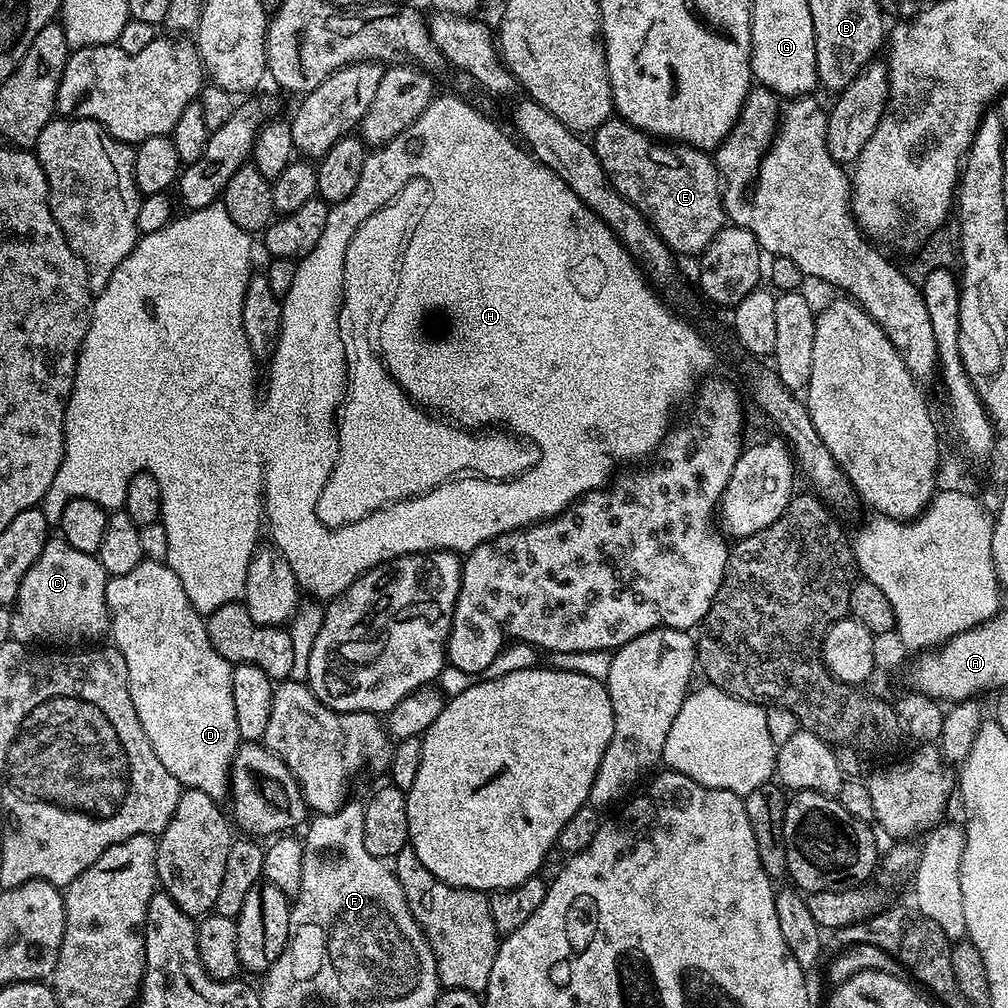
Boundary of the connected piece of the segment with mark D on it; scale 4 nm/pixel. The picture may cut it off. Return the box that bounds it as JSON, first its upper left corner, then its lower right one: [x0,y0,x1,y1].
[106,560,242,801]

